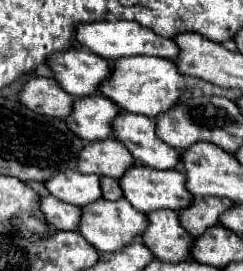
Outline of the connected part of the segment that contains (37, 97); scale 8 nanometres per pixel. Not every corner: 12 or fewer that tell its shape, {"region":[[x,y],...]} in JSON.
{"region":[[30,77],[18,101],[38,115],[68,117],[74,97],[52,77]]}

